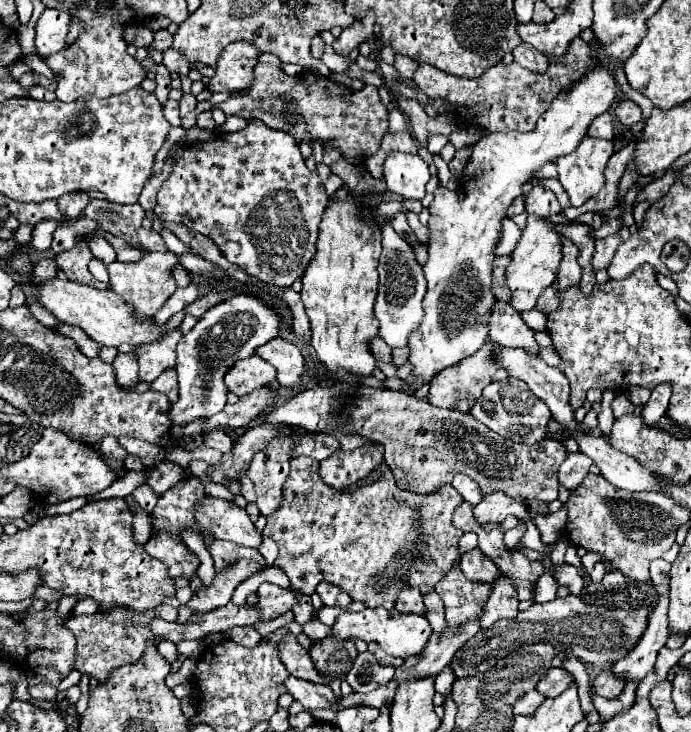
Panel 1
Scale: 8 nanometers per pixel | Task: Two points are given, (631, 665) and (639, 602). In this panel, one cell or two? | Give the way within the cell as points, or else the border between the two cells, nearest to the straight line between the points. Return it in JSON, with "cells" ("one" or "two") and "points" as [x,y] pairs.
{"cells":"two","points":[[612,667],[628,655],[628,652],[638,644],[639,637],[646,631],[647,617],[650,615],[651,609],[654,609],[656,599],[653,584]]}

